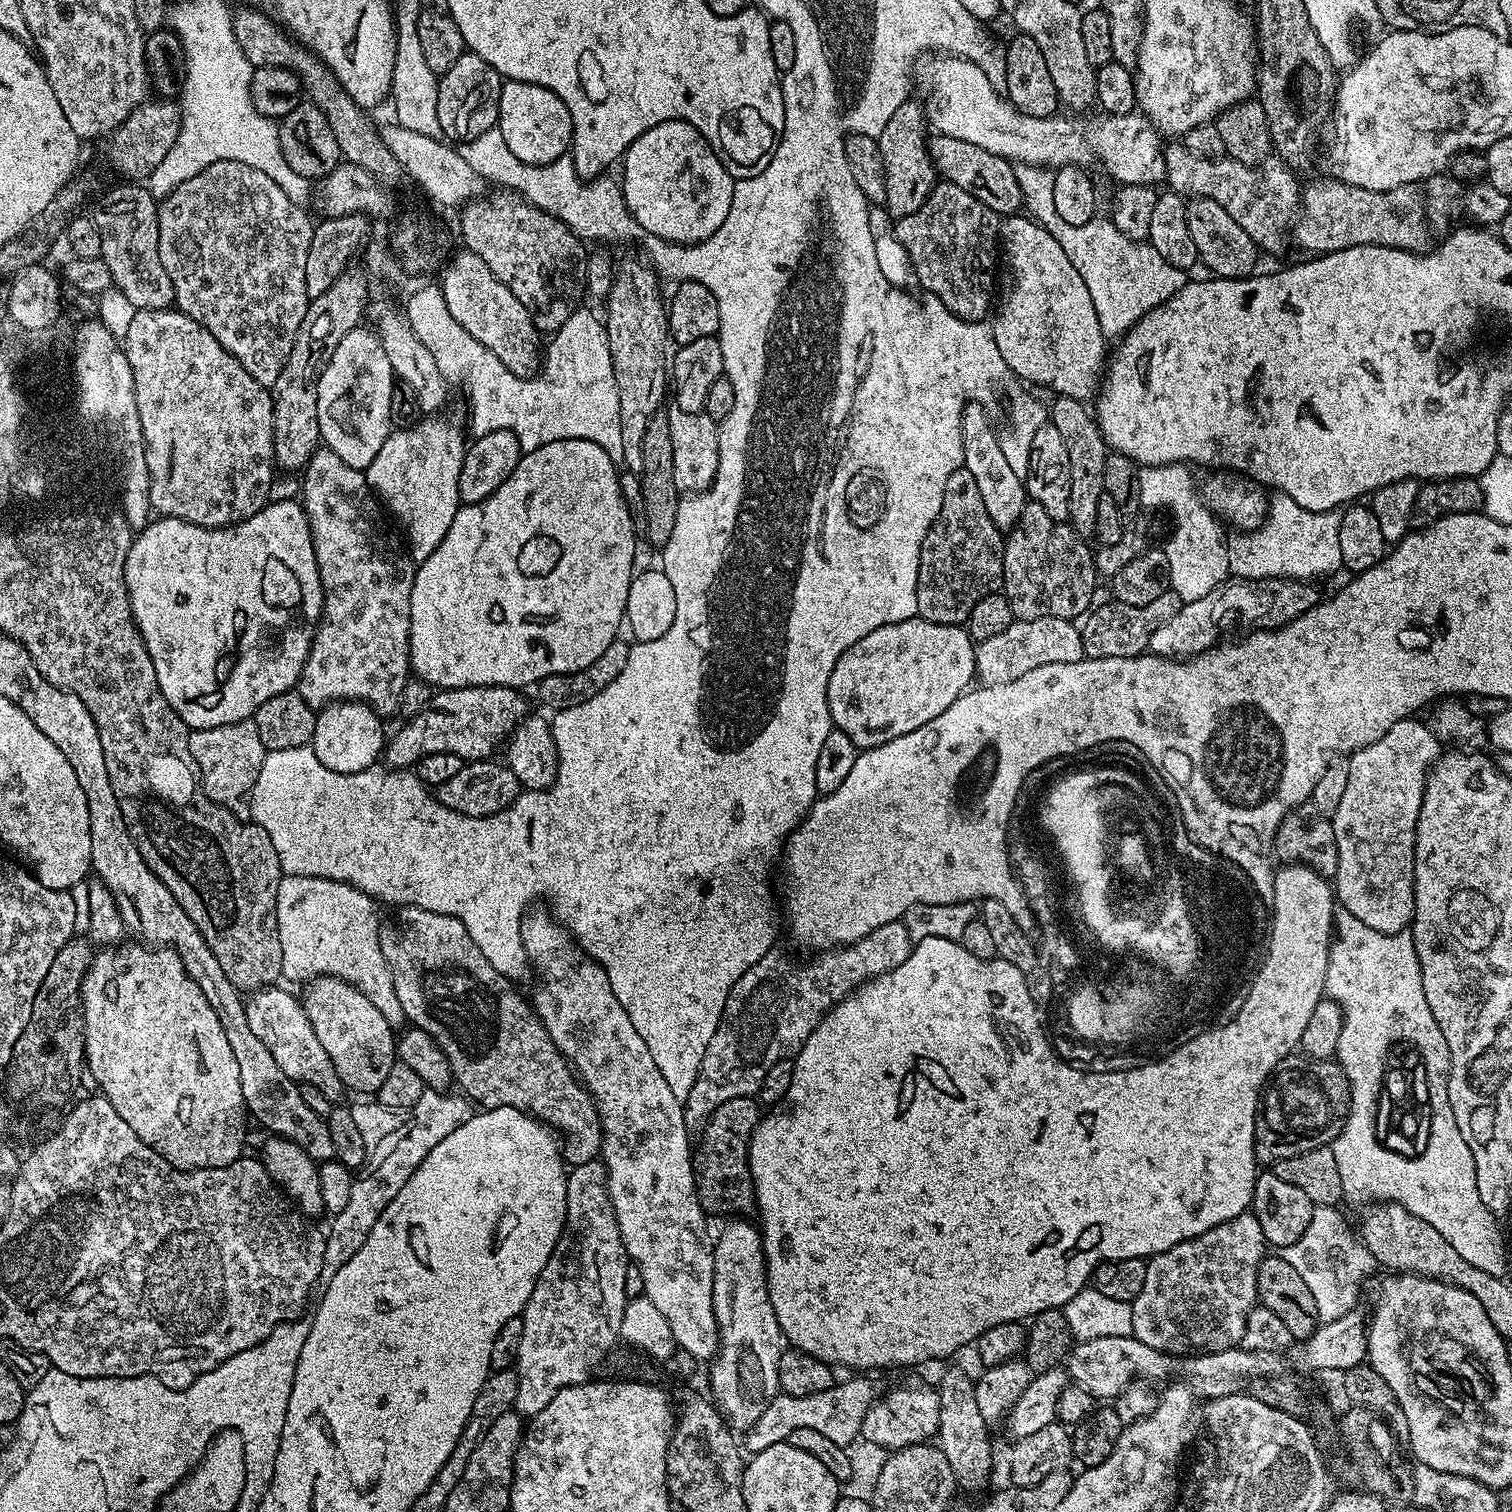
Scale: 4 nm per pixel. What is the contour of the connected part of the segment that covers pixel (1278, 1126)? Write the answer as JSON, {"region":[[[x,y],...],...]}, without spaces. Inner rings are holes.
{"region":[[[1296,1054],[1283,1060],[1262,1092],[1256,1118],[1256,1159],[1271,1166],[1282,1158],[1331,1145],[1350,1110],[1350,1082],[1335,1059],[1309,1060]]]}

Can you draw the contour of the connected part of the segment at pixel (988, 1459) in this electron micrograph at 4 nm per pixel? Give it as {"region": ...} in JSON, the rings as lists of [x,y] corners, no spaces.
{"region":[[[948,1368],[940,1376],[938,1383],[940,1394],[940,1431],[938,1447],[946,1454],[950,1470],[954,1470],[961,1489],[969,1488],[976,1492],[988,1484],[992,1476],[992,1444],[988,1441],[990,1425],[982,1418],[978,1410],[976,1385],[973,1377],[967,1376],[960,1368]]]}

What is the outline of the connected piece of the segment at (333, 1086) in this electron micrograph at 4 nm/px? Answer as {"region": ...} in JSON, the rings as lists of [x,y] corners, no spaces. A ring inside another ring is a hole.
{"region":[[[280,986],[260,988],[245,999],[244,1010],[250,1030],[273,1055],[274,1062],[281,1067],[282,1074],[297,1084],[315,1086],[325,1094],[333,1104],[339,1103],[344,1094],[344,1087],[334,1062],[319,1044],[318,1034],[307,1018],[303,1003]]]}

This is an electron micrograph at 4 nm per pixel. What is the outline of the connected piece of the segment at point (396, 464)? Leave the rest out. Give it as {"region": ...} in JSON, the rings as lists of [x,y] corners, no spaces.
{"region":[[[432,414],[408,428],[389,432],[382,450],[374,454],[374,462],[366,469],[369,488],[390,516],[392,511],[391,519],[404,527],[407,551],[416,562],[438,550],[438,542],[446,538],[446,530],[450,530],[450,522],[454,522],[454,514],[462,506],[458,474],[462,474],[466,439],[458,425],[442,417]]]}

